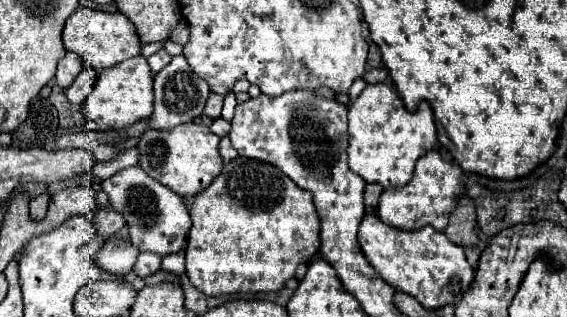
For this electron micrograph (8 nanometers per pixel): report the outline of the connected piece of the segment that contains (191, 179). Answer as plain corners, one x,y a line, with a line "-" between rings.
187,122
171,130
149,130
139,140
139,166
157,182
179,194
181,198
195,196
205,190
221,172
223,158
219,156
219,136
215,136
209,126

